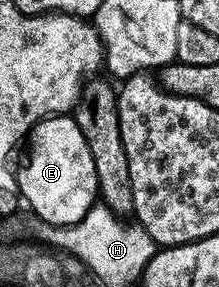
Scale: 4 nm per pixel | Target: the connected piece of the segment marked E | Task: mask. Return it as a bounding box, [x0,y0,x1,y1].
[16,114,98,227]

